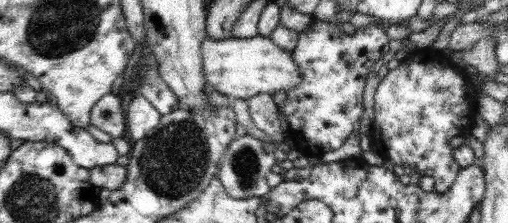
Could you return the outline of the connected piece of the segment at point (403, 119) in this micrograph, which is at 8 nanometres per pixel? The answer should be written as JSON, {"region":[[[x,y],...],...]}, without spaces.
{"region":[[[430,47],[422,51],[414,50],[408,60],[389,70],[376,88],[374,123],[369,135],[372,148],[384,156],[390,167],[410,167],[414,181],[430,176],[434,182],[433,194],[446,194],[461,170],[454,157],[455,148],[450,145],[450,140],[454,136],[464,135],[471,128],[476,116],[475,95],[476,90],[472,89],[467,70],[451,56]]]}

